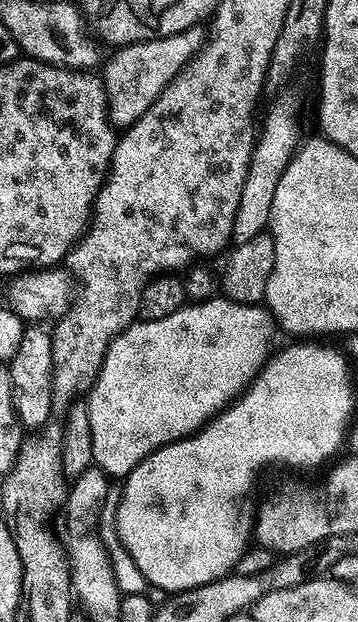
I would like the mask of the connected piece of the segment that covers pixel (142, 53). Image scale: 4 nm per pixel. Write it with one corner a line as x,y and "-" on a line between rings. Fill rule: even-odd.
203,24
190,27
186,31
178,31
178,35
170,35
162,39
135,41
115,50
116,55
103,66
102,80
108,95
108,113
112,124
127,127
141,117
162,95
162,91
180,74
188,62
195,57
206,44
206,29

